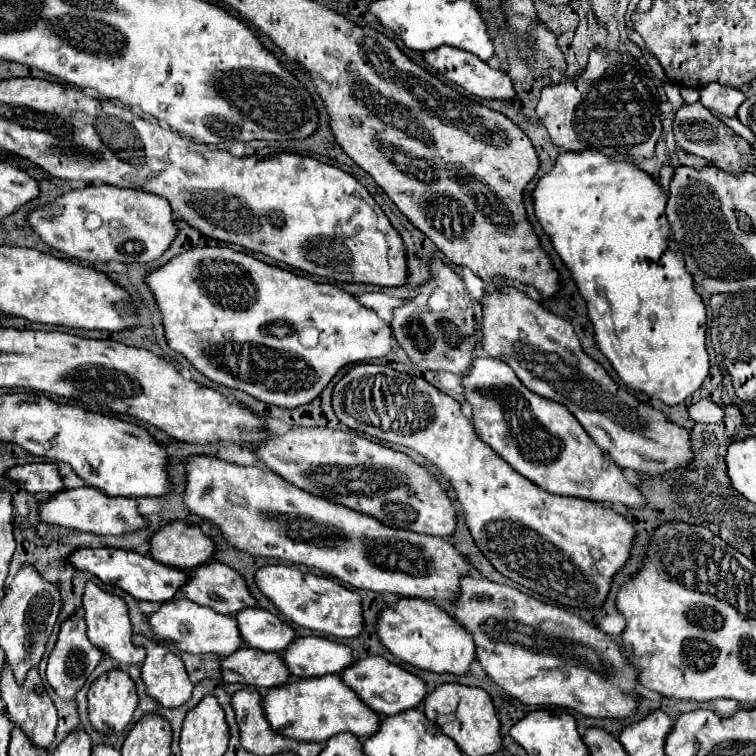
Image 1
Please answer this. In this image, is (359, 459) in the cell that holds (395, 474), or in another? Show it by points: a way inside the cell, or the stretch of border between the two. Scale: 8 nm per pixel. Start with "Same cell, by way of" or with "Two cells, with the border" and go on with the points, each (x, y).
Same cell, by way of (385, 458), (366, 450)

